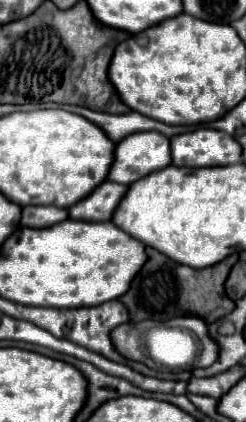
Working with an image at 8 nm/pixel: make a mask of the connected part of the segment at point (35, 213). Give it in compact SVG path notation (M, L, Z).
M25 206L21 216L23 228L49 228L61 220L67 220L69 212L57 206Z

